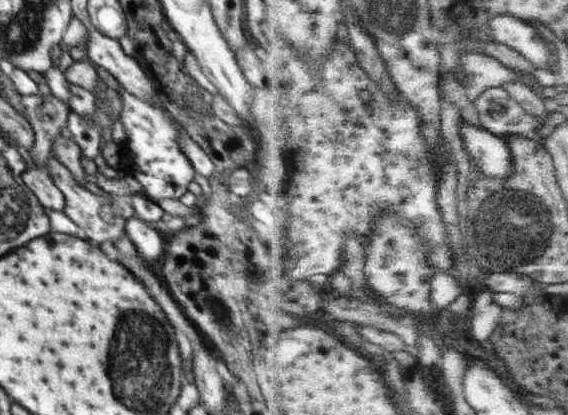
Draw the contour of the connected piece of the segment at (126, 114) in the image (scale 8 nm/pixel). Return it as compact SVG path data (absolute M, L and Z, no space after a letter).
M124 89L116 92L122 101L119 120L126 134L123 148L126 151L126 159L136 168L132 176L143 185L146 197L154 202L160 199L180 199L188 191L196 172L177 142L182 125L158 100L140 99Z

